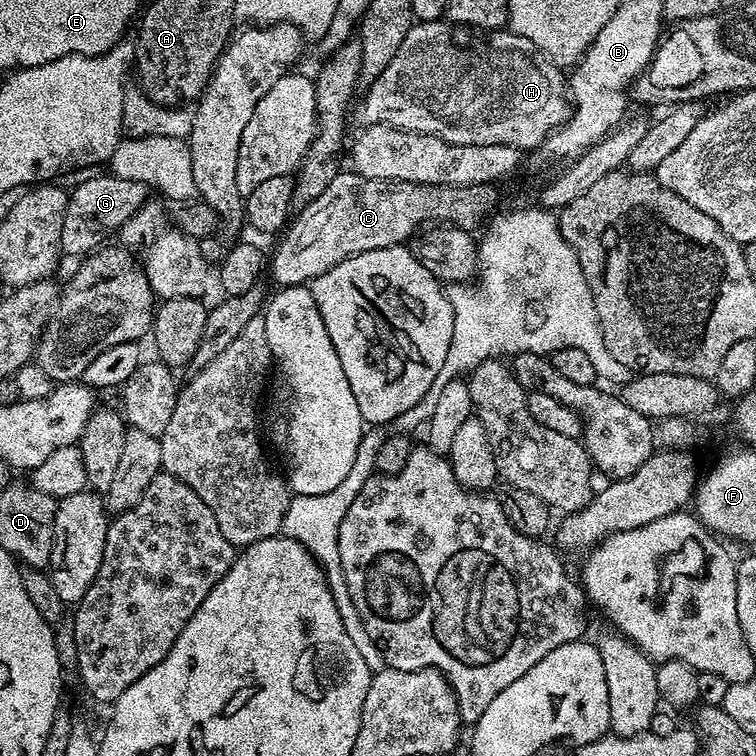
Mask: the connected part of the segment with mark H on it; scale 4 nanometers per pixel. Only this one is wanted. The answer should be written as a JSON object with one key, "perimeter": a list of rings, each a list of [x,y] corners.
{"perimeter":[[[443,19],[413,23],[393,61],[366,88],[360,109],[355,109],[354,116],[361,120],[361,125],[389,124],[462,146],[539,148],[549,132],[565,124],[570,115],[570,93],[565,73],[560,73],[561,65],[552,63],[537,52],[534,42],[511,30],[489,31],[485,40],[468,40],[467,35],[467,31],[457,30]]]}

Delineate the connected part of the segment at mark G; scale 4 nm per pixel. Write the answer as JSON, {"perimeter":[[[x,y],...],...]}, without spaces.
{"perimeter":[[[111,174],[104,176],[92,176],[89,180],[84,180],[76,189],[68,192],[68,205],[65,210],[65,218],[62,223],[62,234],[60,251],[65,257],[76,256],[75,258],[83,258],[97,247],[98,241],[96,236],[100,236],[103,232],[115,233],[127,222],[127,220],[138,211],[144,204],[149,203],[150,188],[138,181],[118,178]]]}

